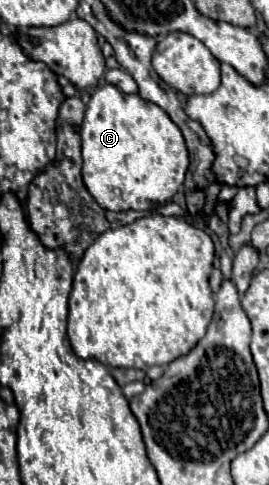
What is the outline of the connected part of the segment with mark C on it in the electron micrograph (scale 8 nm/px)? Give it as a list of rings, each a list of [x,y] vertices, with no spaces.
[[[106,83],[94,89],[84,121],[80,125],[82,135],[82,177],[102,209],[108,211],[148,211],[152,205],[162,205],[174,197],[174,193],[184,183],[184,175],[188,169],[188,151],[184,145],[184,137],[180,129],[172,123],[172,119],[158,105],[144,101],[140,95],[126,95],[118,87]]]

